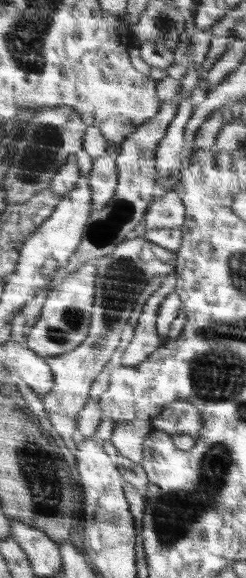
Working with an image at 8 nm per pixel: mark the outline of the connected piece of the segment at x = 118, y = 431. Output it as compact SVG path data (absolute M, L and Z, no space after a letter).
M146 419L120 421L114 426L110 440L119 453L133 462L142 464L142 444L152 430L153 426Z

